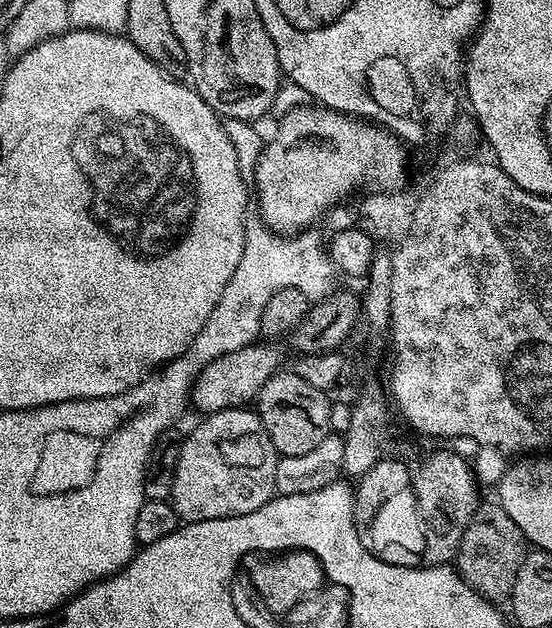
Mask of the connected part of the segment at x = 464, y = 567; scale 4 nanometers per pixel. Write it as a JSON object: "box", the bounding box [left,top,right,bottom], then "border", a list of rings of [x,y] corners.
{"box":[453,502,529,605],"border":[[[484,502],[473,513],[469,525],[459,542],[459,550],[456,551],[453,560],[459,576],[472,587],[481,597],[485,597],[490,603],[496,605],[510,600],[513,581],[517,577],[517,569],[521,569],[523,556],[529,550],[521,529],[505,513],[498,502]]]}

